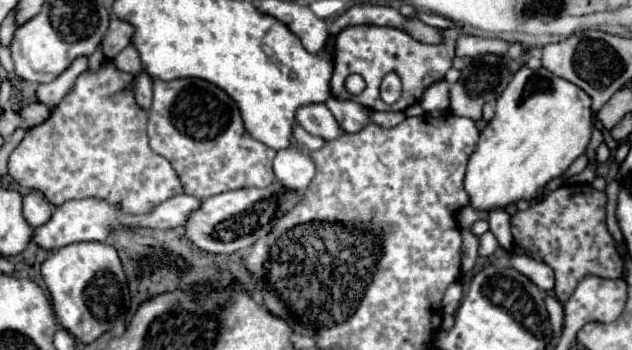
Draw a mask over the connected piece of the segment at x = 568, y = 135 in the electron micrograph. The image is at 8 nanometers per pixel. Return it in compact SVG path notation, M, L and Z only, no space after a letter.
M521 67L499 95L495 105L493 119L483 127L475 151L469 157L465 171L465 193L469 195L469 205L479 211L505 209L509 203L531 201L541 187L551 179L561 177L569 169L569 159L583 155L591 141L593 117L591 117L591 99L577 85L555 77L545 67L529 69Z

